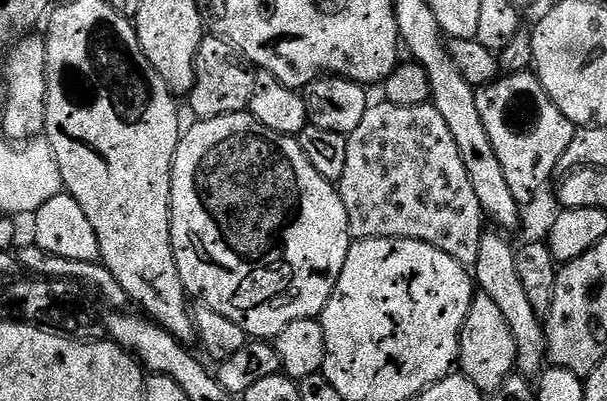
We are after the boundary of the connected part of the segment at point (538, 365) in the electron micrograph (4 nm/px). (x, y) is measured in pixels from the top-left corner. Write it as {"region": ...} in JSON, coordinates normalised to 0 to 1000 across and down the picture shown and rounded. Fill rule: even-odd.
{"region":[[[801,576],[789,606],[789,646],[783,663],[783,711],[794,731],[801,731],[822,766],[822,778],[835,793],[835,815],[842,815],[842,835],[848,845],[848,920],[867,945],[883,945],[891,938],[901,910],[898,878],[898,813],[895,796],[881,786],[855,681],[848,668],[852,623],[847,603],[830,601],[819,576]]]}

